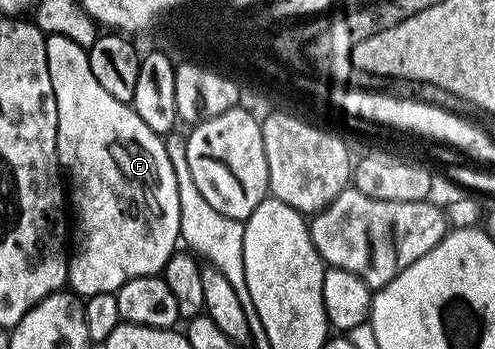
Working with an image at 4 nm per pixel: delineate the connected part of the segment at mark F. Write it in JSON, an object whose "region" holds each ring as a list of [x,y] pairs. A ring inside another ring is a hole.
{"region":[[[50,34],[45,37],[46,44],[46,64],[50,68],[50,84],[54,88],[54,100],[58,104],[58,160],[60,169],[66,175],[66,186],[70,191],[70,218],[74,223],[74,249],[71,251],[68,260],[68,286],[71,293],[87,300],[90,296],[99,294],[115,294],[122,284],[130,280],[138,280],[138,276],[150,276],[151,274],[163,275],[166,264],[172,259],[172,255],[177,253],[178,243],[181,241],[179,230],[179,202],[178,202],[178,181],[175,179],[174,165],[166,156],[164,139],[159,134],[155,134],[134,112],[134,108],[122,100],[114,100],[102,84],[94,77],[94,71],[90,69],[87,49],[79,47],[78,44],[70,40],[67,36]]]}

